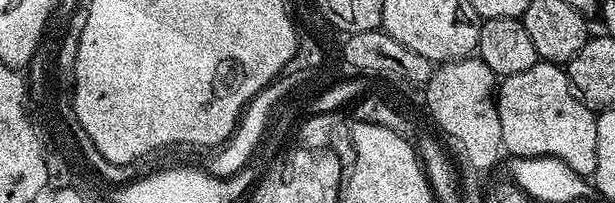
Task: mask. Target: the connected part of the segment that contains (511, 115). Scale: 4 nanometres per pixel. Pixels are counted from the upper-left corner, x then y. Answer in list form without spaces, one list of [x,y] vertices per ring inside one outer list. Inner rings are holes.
[[[538,60],[537,64],[527,67],[527,71],[519,71],[519,75],[511,75],[500,82],[499,88],[495,93],[497,99],[497,114],[499,115],[499,127],[501,128],[501,144],[506,154],[514,157],[554,157],[562,160],[563,163],[571,167],[581,177],[592,178],[597,172],[599,155],[597,154],[597,118],[594,110],[587,108],[581,98],[573,92],[573,87],[569,83],[568,72],[560,64],[552,61]]]

